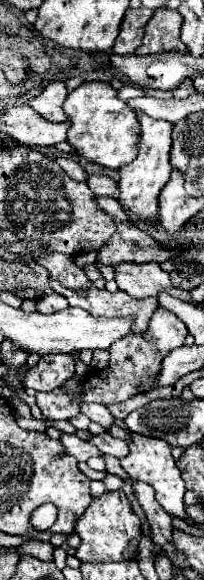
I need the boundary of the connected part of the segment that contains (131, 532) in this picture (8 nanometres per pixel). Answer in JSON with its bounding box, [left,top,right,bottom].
[75,490,141,562]

